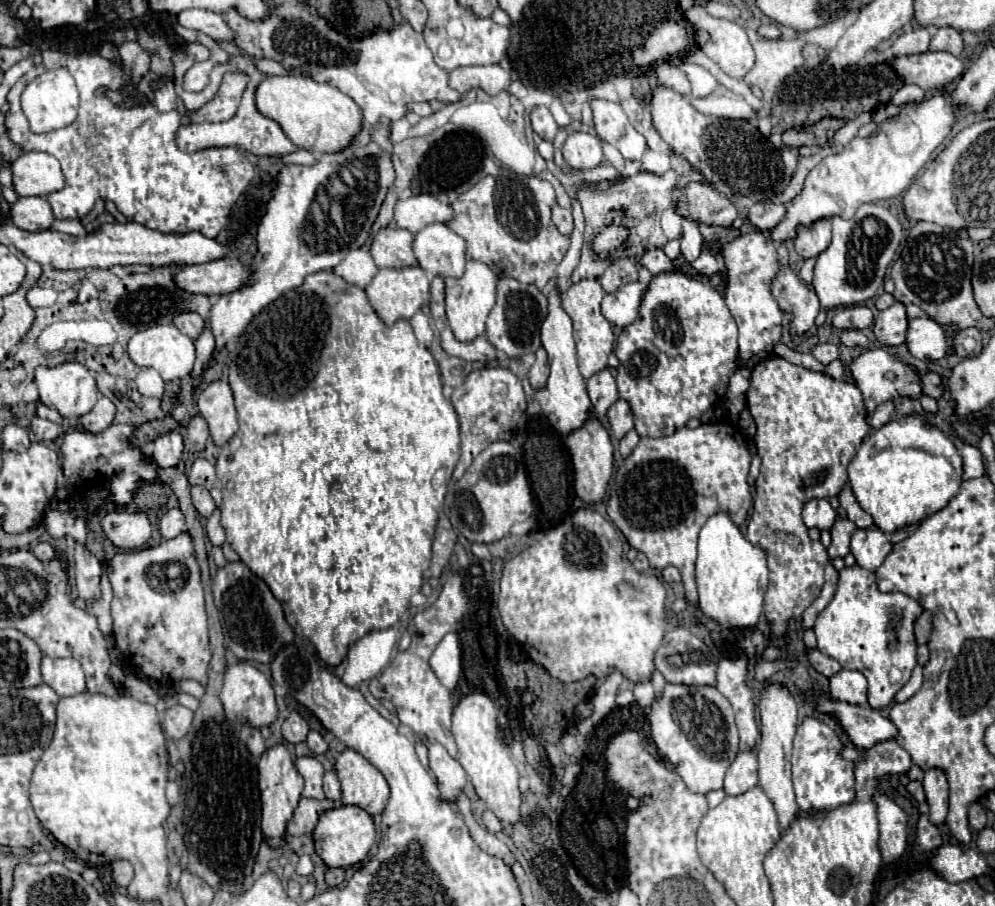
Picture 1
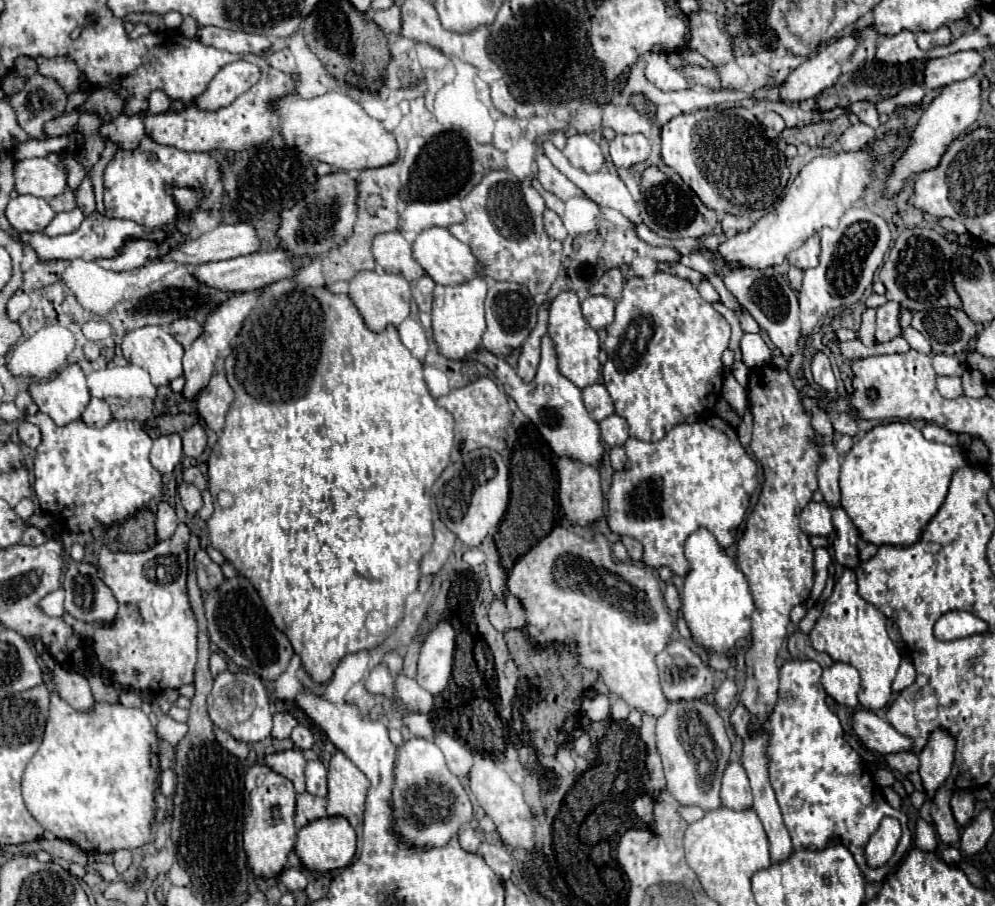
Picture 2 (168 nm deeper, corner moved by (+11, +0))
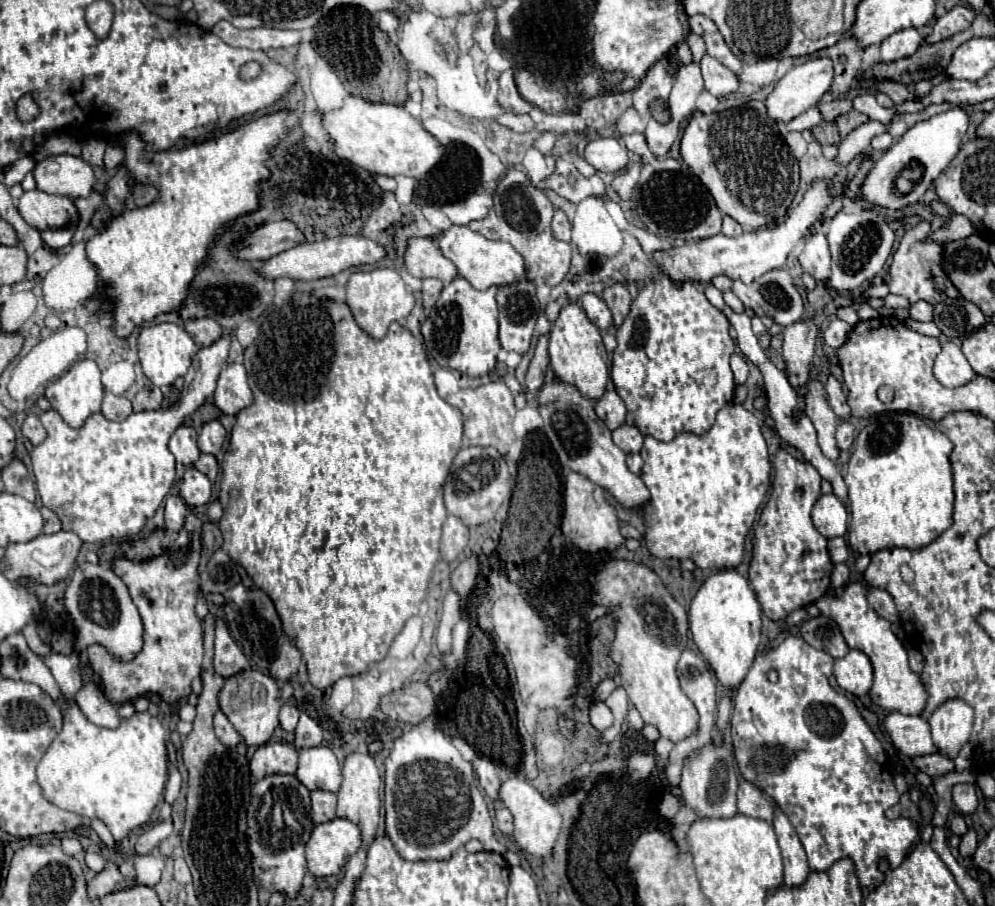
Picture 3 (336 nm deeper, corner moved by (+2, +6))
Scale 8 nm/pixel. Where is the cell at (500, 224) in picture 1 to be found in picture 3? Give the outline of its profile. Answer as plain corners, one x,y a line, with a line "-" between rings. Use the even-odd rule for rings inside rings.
510,168
494,190
494,206
488,212
488,216
484,220
470,222
468,228
490,240
504,240
512,244
526,262
528,280
556,286
568,274
572,248
570,244
552,238
552,232
550,232
552,216
554,216
554,208
548,196
542,190
534,188
524,172

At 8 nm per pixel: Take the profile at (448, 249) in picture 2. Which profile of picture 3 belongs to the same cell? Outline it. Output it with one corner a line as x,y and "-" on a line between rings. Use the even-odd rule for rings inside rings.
452,226
444,230
436,242
442,254
456,264
458,274
478,290
488,290
490,286
510,286
526,278
524,258
508,242
488,240
482,234
472,232
468,226

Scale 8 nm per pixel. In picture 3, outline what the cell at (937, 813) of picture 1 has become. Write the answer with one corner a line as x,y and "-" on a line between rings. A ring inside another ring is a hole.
950,698
932,712
928,722
932,728
932,740
940,748
940,754
956,758
970,738
974,710
962,698

